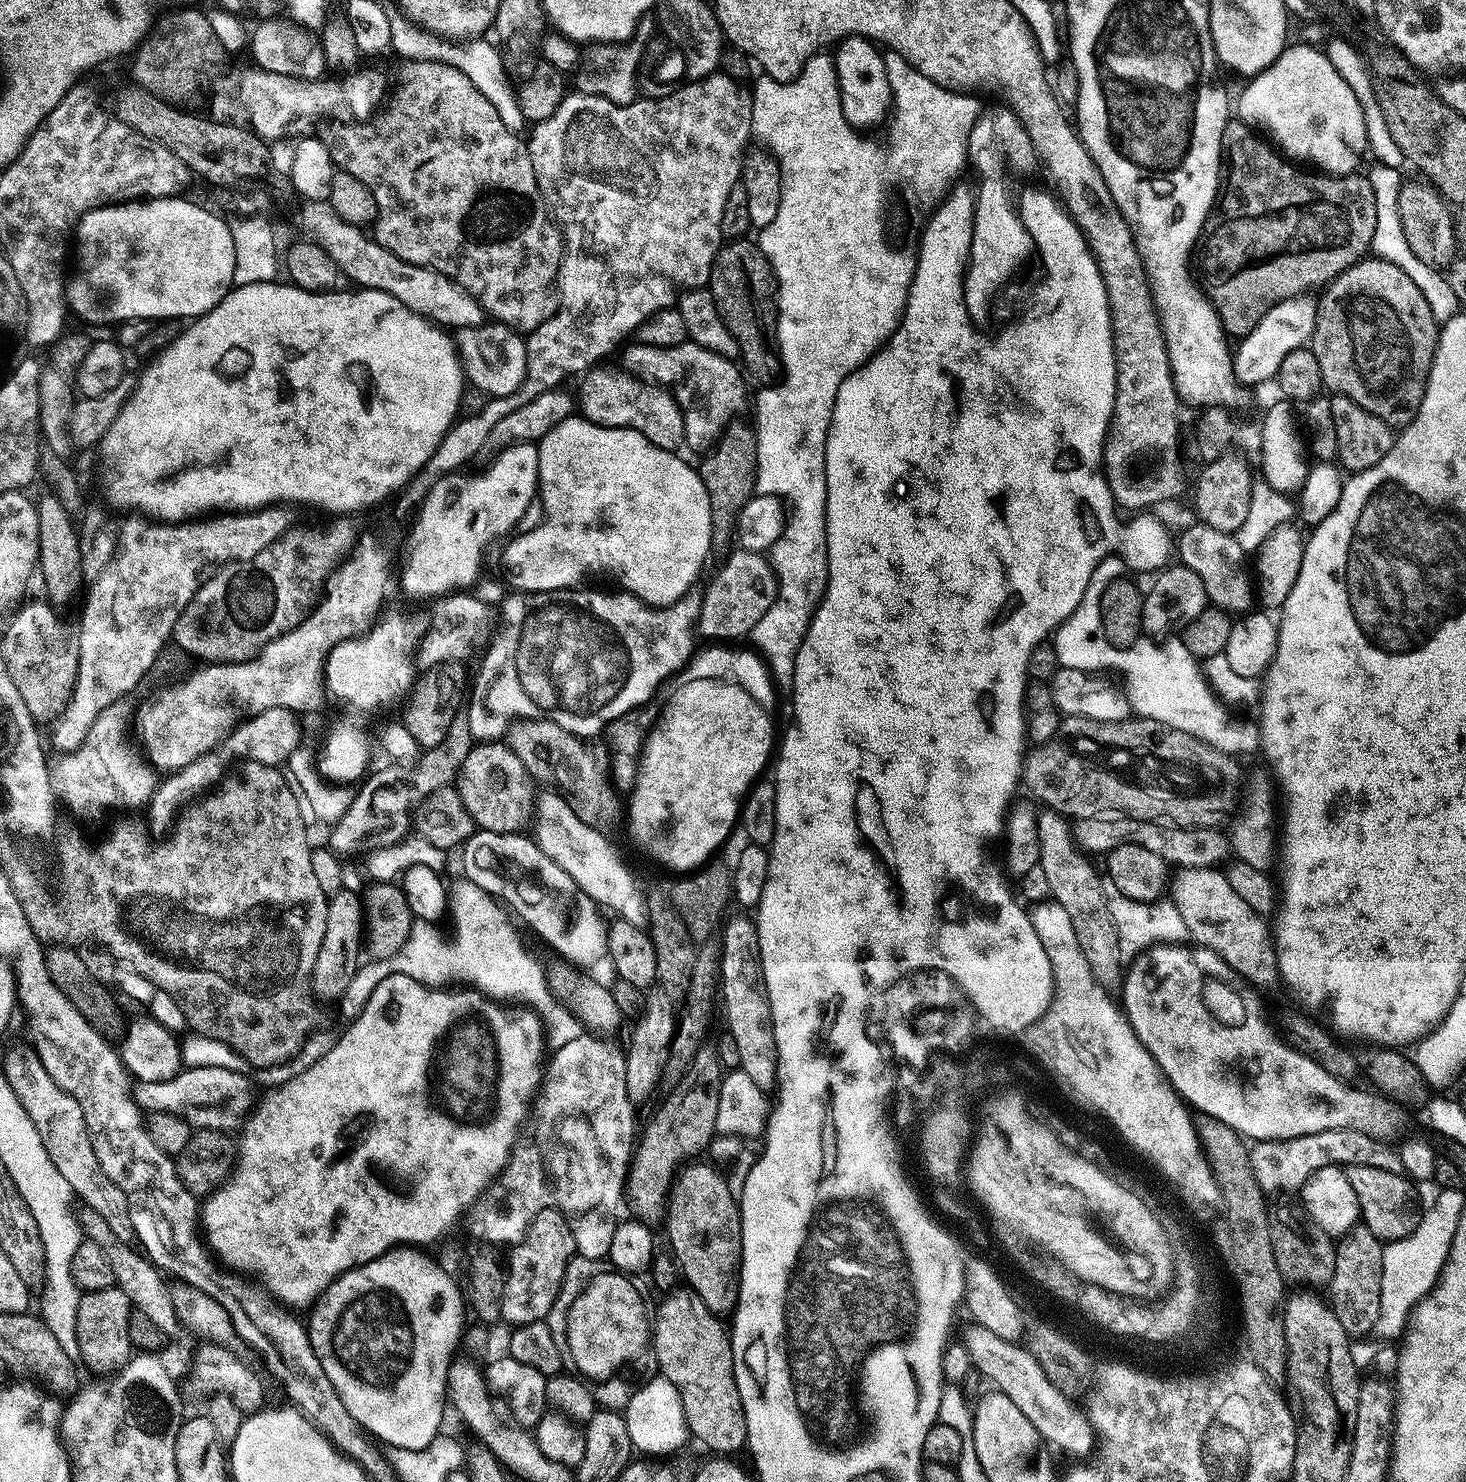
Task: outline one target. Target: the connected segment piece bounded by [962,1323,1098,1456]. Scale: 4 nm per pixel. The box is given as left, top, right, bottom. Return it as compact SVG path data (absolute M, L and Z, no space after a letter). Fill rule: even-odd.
M973 1323L972 1329L962 1336L962 1343L970 1350L972 1367L977 1373L981 1372L999 1395L1010 1398L1026 1418L1030 1418L1030 1426L1038 1430L1045 1444L1051 1446L1057 1453L1065 1452L1068 1456L1088 1456L1092 1447L1097 1447L1098 1437L1093 1429L1092 1421L1083 1411L1042 1370L1042 1366L1032 1356L1027 1347L1019 1348L1016 1342L998 1338L982 1325Z

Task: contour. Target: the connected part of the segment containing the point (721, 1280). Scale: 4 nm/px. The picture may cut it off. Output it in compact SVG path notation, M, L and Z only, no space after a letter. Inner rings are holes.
M688 1162L675 1173L666 1197L668 1216L668 1244L672 1247L672 1258L688 1282L687 1287L703 1300L703 1304L714 1313L722 1308L735 1307L735 1278L740 1259L740 1206L737 1193L724 1181L719 1167L711 1163Z

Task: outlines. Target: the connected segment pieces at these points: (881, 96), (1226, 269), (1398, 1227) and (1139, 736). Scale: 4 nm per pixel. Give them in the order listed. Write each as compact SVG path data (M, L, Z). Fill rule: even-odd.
M848 36L834 48L836 84L840 87L842 114L848 123L857 130L868 130L871 124L887 117L890 112L892 91L888 81L888 66L881 49L864 36Z
M1229 118L1226 130L1222 130L1220 143L1220 171L1224 177L1220 182L1218 199L1204 224L1204 231L1198 241L1198 256L1200 252L1200 278L1198 284L1217 315L1220 324L1229 337L1242 338L1267 314L1278 302L1286 302L1296 296L1308 294L1311 288L1323 289L1331 284L1336 276L1340 276L1352 264L1365 259L1369 255L1368 247L1376 236L1376 192L1372 184L1361 174L1350 176L1329 176L1305 170L1295 163L1289 162L1267 139L1261 138L1239 118Z
M1366 1164L1351 1165L1347 1174L1350 1186L1354 1186L1354 1194L1358 1194L1362 1224L1368 1227L1377 1239L1387 1242L1406 1238L1416 1229L1422 1207L1420 1208L1420 1196L1416 1193L1417 1185L1407 1175Z
M1065 715L1056 737L1049 744L1033 747L1025 755L1022 784L1044 803L1045 809L1059 812L1073 821L1119 814L1178 828L1220 828L1233 819L1232 811L1242 800L1240 763L1237 757L1157 720L1094 721L1088 717Z

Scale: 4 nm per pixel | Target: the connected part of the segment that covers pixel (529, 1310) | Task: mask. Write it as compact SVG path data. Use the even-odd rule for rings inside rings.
M554 1209L539 1212L532 1219L532 1225L524 1235L522 1243L515 1245L511 1252L512 1257L507 1257L506 1260L500 1315L505 1321L508 1319L509 1325L512 1326L545 1321L554 1306L555 1299L559 1297L568 1260L578 1252L576 1232L569 1217Z

